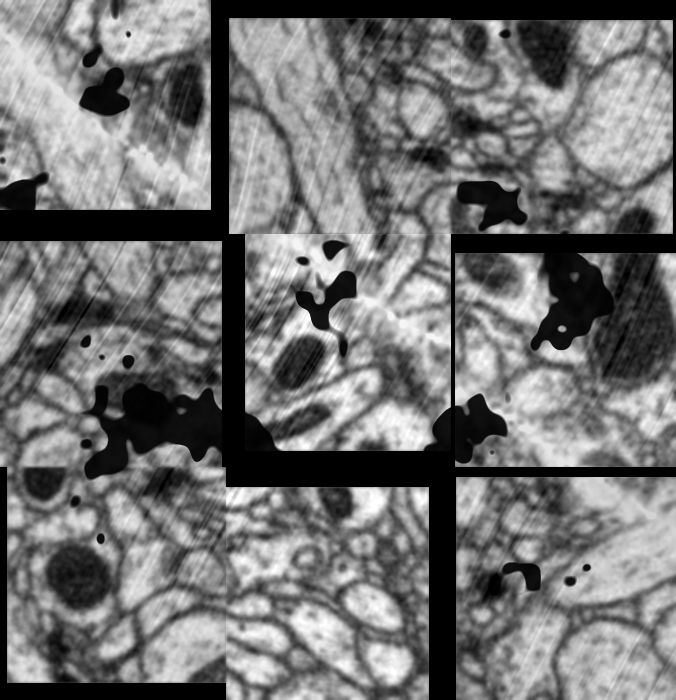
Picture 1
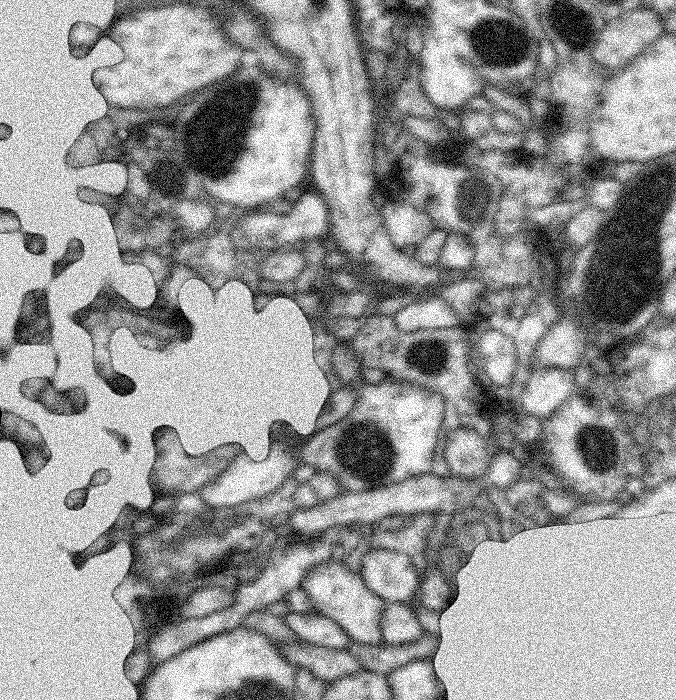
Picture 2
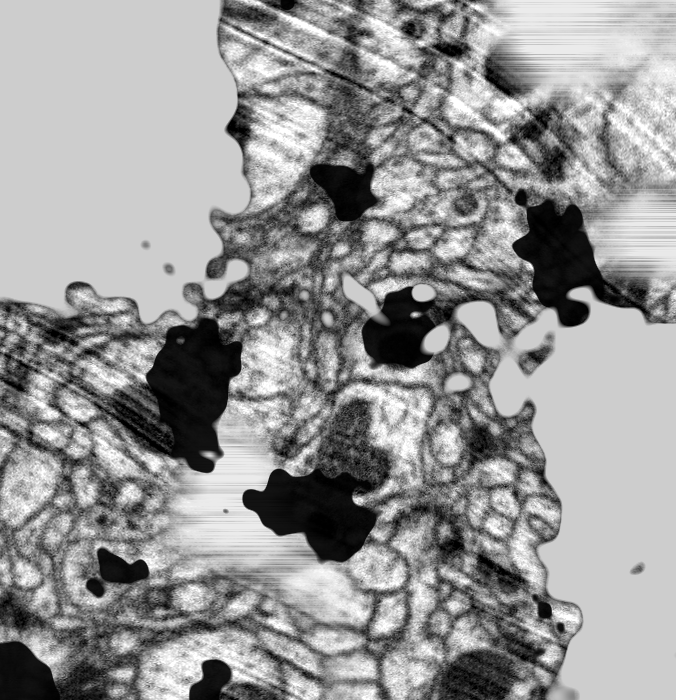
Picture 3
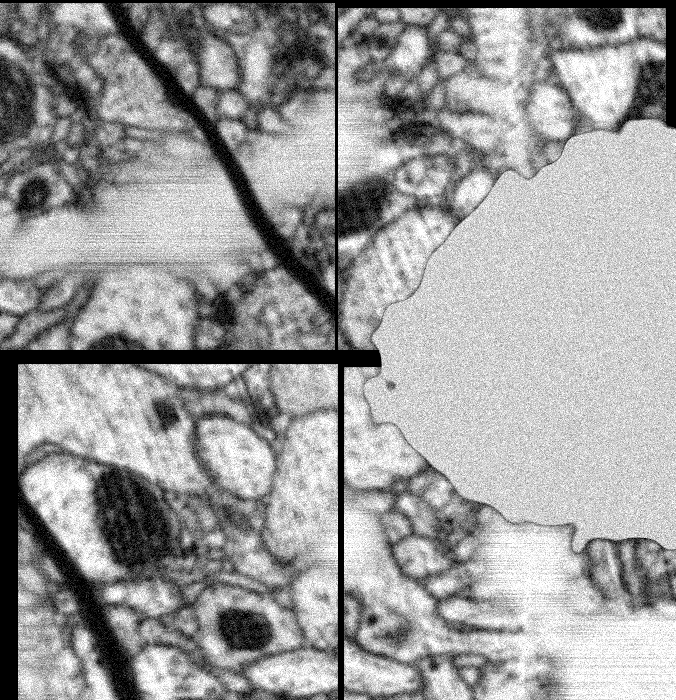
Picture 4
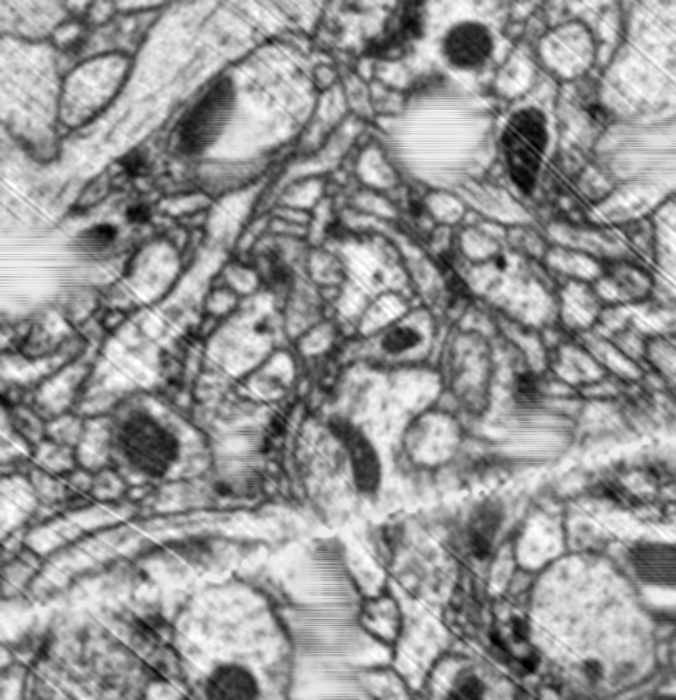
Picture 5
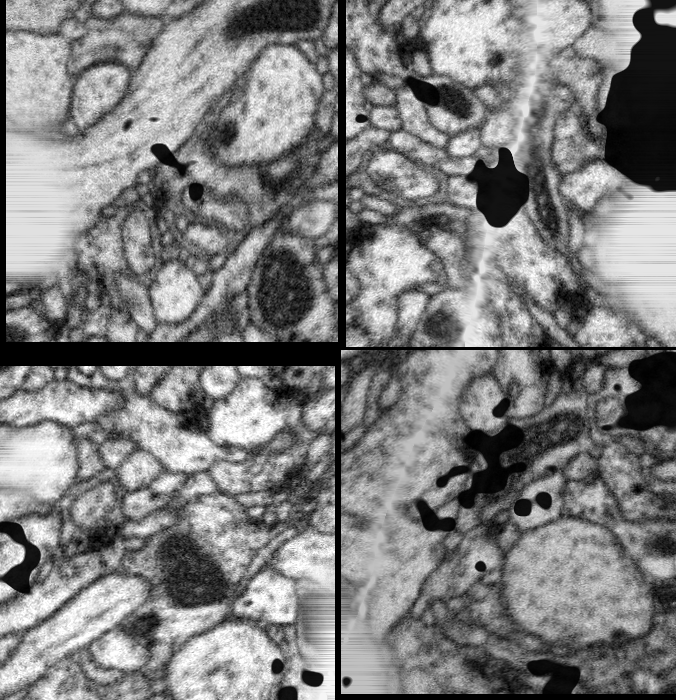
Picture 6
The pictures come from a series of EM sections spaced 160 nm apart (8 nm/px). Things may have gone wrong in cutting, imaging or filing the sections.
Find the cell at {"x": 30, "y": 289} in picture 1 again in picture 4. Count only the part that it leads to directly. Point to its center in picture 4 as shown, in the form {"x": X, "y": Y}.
{"x": 329, "y": 612}

